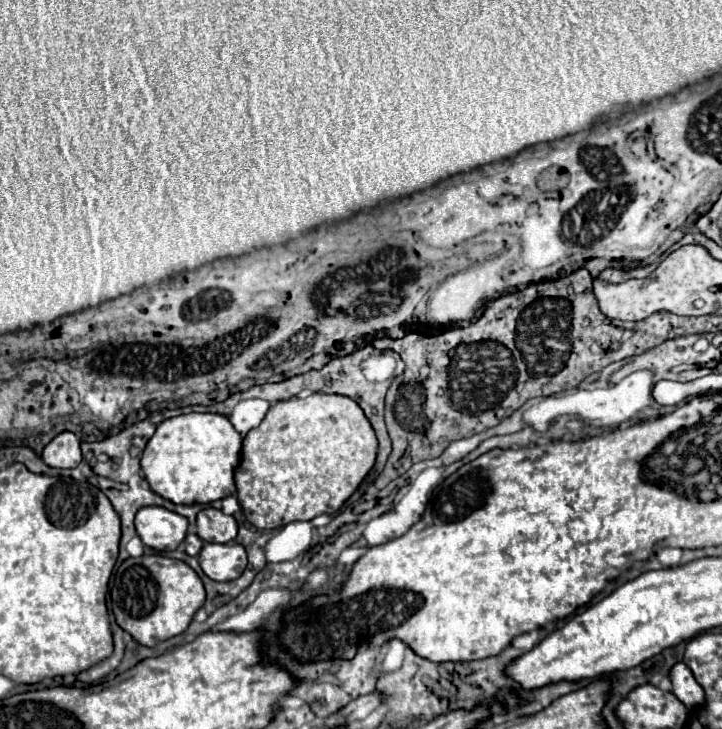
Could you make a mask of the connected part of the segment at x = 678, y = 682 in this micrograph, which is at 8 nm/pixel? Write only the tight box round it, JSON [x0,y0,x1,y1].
[671,663,705,711]

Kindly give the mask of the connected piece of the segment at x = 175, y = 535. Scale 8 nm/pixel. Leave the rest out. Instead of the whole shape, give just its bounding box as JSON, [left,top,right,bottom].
[135,507,187,553]

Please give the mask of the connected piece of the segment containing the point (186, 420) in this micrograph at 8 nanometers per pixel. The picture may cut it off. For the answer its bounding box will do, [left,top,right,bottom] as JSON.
[141,413,243,505]

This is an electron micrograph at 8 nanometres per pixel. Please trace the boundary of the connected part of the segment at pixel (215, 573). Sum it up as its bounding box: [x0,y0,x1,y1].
[199,543,247,581]

